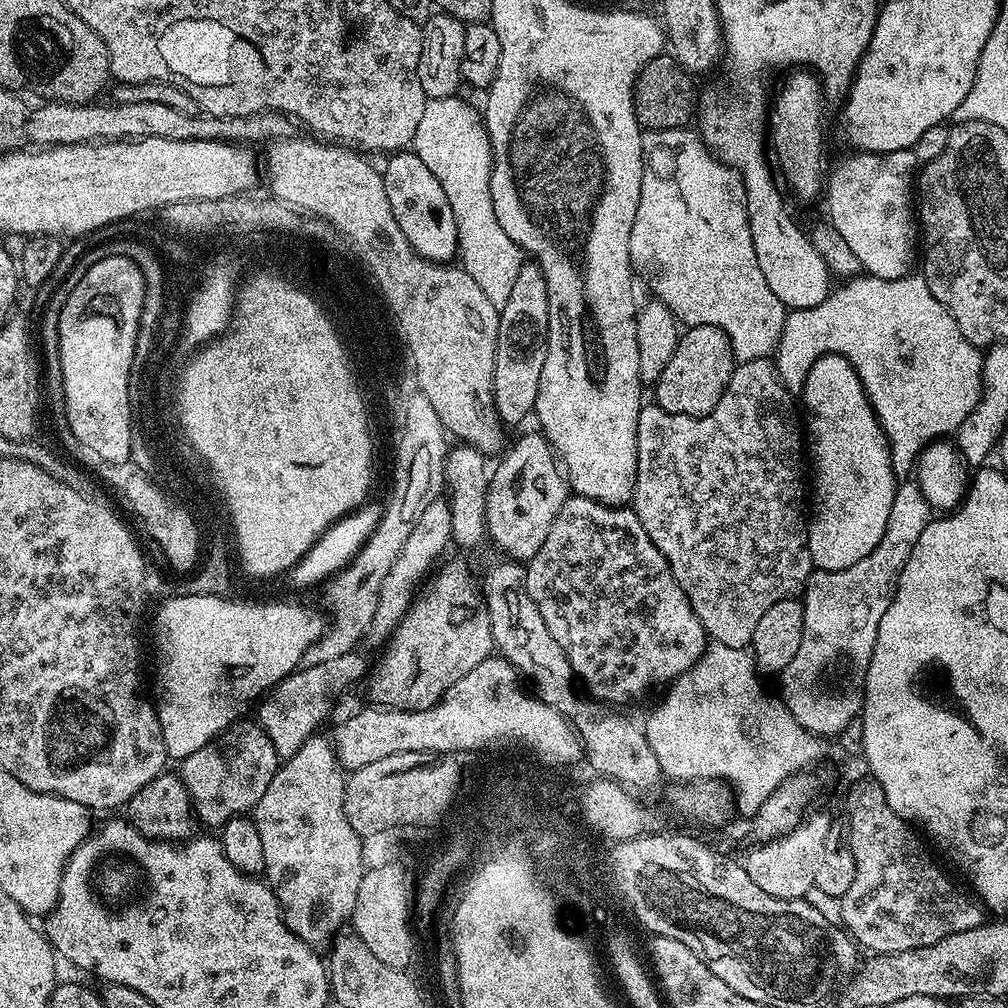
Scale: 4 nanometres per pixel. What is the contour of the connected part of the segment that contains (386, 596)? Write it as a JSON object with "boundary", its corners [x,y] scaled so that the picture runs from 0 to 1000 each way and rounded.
{"boundary":[[[438,494],[423,502],[419,514],[415,514],[415,522],[411,522],[407,534],[403,534],[403,542],[399,542],[399,550],[395,550],[390,564],[387,565],[387,569],[383,569],[383,577],[379,577],[379,586],[375,589],[375,605],[371,605],[371,613],[365,622],[363,639],[376,644],[388,632],[414,594],[413,582],[417,578],[418,580],[422,578],[421,570],[434,563],[433,555],[446,544],[447,540],[448,511],[443,495]]]}

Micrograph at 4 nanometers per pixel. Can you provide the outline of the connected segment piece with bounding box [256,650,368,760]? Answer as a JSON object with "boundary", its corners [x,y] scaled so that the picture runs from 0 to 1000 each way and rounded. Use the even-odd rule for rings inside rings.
{"boundary":[[[350,645],[339,649],[336,653],[329,653],[324,657],[317,657],[313,661],[294,664],[285,674],[275,679],[257,697],[255,717],[269,732],[271,740],[279,753],[286,753],[294,747],[300,739],[313,729],[313,726],[325,706],[327,688],[332,681],[345,681],[355,676],[365,667],[362,653]]]}

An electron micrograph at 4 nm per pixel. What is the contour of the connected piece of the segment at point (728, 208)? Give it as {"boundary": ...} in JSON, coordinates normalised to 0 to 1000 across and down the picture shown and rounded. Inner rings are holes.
{"boundary":[[[686,126],[671,128],[653,128],[638,132],[637,153],[639,154],[639,168],[637,169],[637,192],[633,196],[633,212],[629,212],[629,224],[625,226],[625,260],[628,271],[639,273],[639,278],[648,286],[650,297],[672,312],[677,312],[677,317],[683,323],[712,323],[724,335],[724,343],[733,360],[739,361],[745,357],[760,357],[769,350],[774,342],[780,307],[768,288],[760,281],[760,272],[756,272],[756,264],[752,264],[752,252],[748,252],[748,236],[746,235],[746,221],[740,208],[740,188],[733,173],[723,163],[716,160],[698,142],[693,130]]]}

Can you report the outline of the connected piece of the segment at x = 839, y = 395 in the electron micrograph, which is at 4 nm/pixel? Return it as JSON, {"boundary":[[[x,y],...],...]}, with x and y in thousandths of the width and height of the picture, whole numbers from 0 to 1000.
{"boundary":[[[812,355],[812,359],[804,363],[804,371],[800,371],[796,396],[802,404],[800,429],[804,434],[804,464],[810,467],[810,509],[807,512],[805,509],[802,516],[804,554],[814,567],[835,565],[859,554],[859,550],[875,538],[875,530],[879,530],[879,518],[883,514],[883,501],[887,499],[891,479],[885,465],[885,443],[881,441],[873,417],[861,398],[847,363],[839,355]]]}

